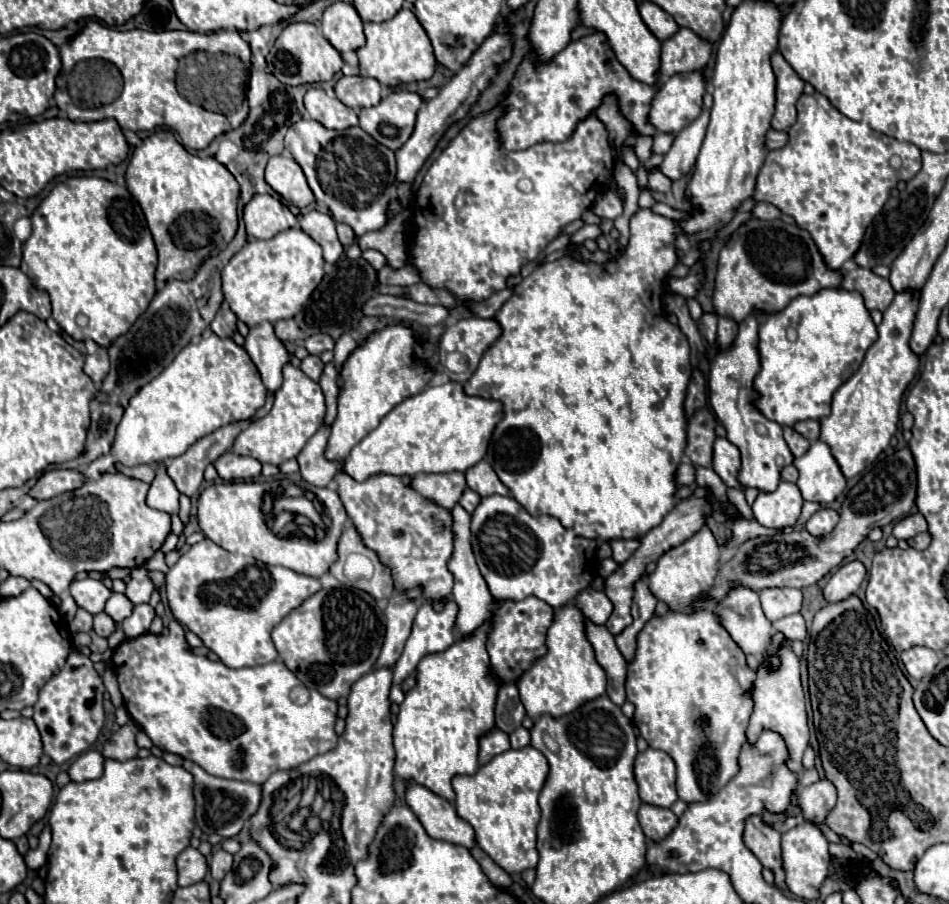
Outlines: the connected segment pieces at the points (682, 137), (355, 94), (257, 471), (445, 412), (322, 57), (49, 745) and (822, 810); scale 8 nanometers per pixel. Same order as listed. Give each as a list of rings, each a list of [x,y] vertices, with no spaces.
[[[703,111],[691,125],[687,125],[677,133],[673,147],[669,149],[669,153],[661,163],[661,173],[665,173],[665,177],[669,177],[671,181],[677,181],[691,173],[697,161],[697,153],[701,149],[707,125],[709,125],[709,113]]]
[[[341,77],[335,83],[335,93],[341,103],[359,111],[363,107],[377,105],[381,99],[381,87],[375,79],[369,77]]]
[[[231,451],[223,453],[217,461],[215,461],[217,473],[221,479],[225,481],[233,481],[233,479],[255,479],[261,475],[261,463],[253,461],[253,457],[241,457],[235,455]]]
[[[449,381],[445,385],[427,387],[423,393],[407,397],[397,407],[393,407],[381,419],[381,423],[351,449],[351,453],[341,465],[341,471],[353,477],[355,481],[367,481],[369,477],[375,477],[381,473],[395,475],[395,477],[413,477],[417,473],[449,473],[449,471],[465,473],[467,469],[471,469],[485,457],[491,433],[495,425],[501,421],[501,417],[503,417],[503,411],[499,401],[469,397],[463,393],[461,383]]]
[[[291,23],[283,29],[273,49],[267,55],[269,71],[287,87],[297,87],[303,83],[321,83],[329,81],[335,73],[341,71],[343,59],[339,51],[323,37],[315,23]]]
[[[71,651],[65,667],[45,683],[43,691],[39,693],[39,701],[33,705],[33,721],[43,737],[45,753],[55,763],[65,763],[95,743],[105,719],[103,693],[105,687],[93,667],[93,661],[79,651]]]
[[[821,779],[809,787],[803,787],[797,797],[797,807],[801,809],[801,817],[811,825],[825,825],[825,817],[829,815],[829,809],[833,809],[837,801],[835,787]]]

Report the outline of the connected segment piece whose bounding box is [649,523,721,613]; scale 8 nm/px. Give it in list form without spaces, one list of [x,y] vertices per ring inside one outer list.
[[[705,523],[689,541],[683,541],[681,545],[669,549],[669,553],[663,553],[661,559],[657,561],[657,569],[649,575],[649,589],[651,593],[665,601],[673,611],[683,611],[691,613],[693,609],[689,603],[705,589],[709,589],[717,577],[717,567],[719,567],[719,545]]]

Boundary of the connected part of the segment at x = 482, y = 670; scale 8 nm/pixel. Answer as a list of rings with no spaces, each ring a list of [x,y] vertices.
[[[487,619],[473,637],[457,639],[451,647],[441,653],[431,653],[421,659],[417,667],[417,685],[405,693],[405,701],[399,707],[397,723],[393,729],[393,747],[395,747],[395,777],[399,779],[419,779],[423,787],[433,791],[435,795],[455,801],[453,791],[453,777],[455,775],[473,775],[479,769],[477,753],[479,753],[479,739],[495,727],[495,703],[497,691],[501,681],[493,673],[489,665],[489,653],[485,649],[485,641],[493,629],[491,619]]]

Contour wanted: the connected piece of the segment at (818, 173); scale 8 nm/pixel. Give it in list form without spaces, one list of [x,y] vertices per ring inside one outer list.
[[[815,91],[813,95],[799,97],[797,121],[789,129],[789,141],[785,147],[767,153],[757,177],[753,199],[771,203],[781,213],[793,217],[797,227],[805,229],[813,237],[825,265],[831,271],[839,271],[849,259],[853,259],[853,253],[857,253],[857,249],[861,247],[861,237],[865,235],[865,229],[883,209],[891,189],[899,181],[909,181],[919,171],[921,151],[913,143],[897,141],[893,137],[877,133],[863,121],[853,121],[845,117],[835,105],[831,105],[825,95]]]

